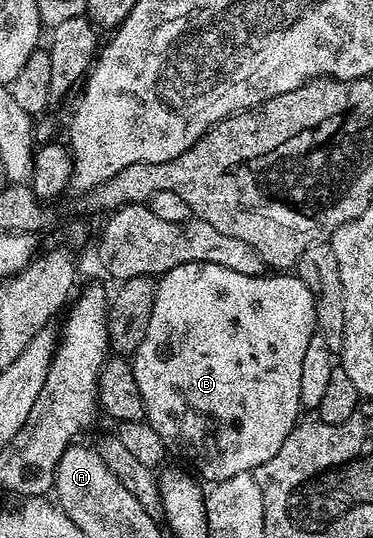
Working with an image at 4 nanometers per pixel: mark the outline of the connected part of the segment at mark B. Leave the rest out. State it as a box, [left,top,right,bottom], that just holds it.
[131,263,317,483]

